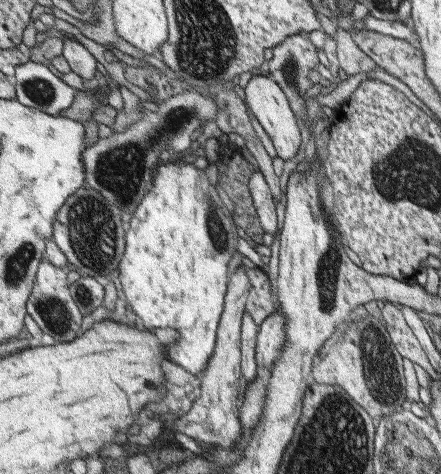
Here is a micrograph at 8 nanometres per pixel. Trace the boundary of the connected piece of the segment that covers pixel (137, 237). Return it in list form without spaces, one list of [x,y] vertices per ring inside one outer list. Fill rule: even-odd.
[[[175,162],[159,165],[155,179],[155,188],[139,205],[131,220],[131,231],[127,234],[129,248],[123,258],[123,286],[131,306],[145,318],[145,326],[151,328],[181,328],[183,334],[175,346],[171,346],[169,354],[173,362],[191,374],[197,375],[205,370],[207,362],[213,354],[216,334],[224,309],[225,293],[227,293],[227,266],[219,266],[215,262],[215,244],[209,232],[209,208],[205,204],[205,196],[199,196],[199,176],[201,170],[193,163]]]

